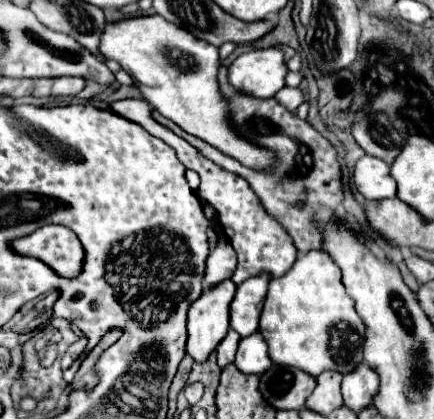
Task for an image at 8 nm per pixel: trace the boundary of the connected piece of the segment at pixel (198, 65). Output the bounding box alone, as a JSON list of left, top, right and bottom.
[100,16,278,170]

